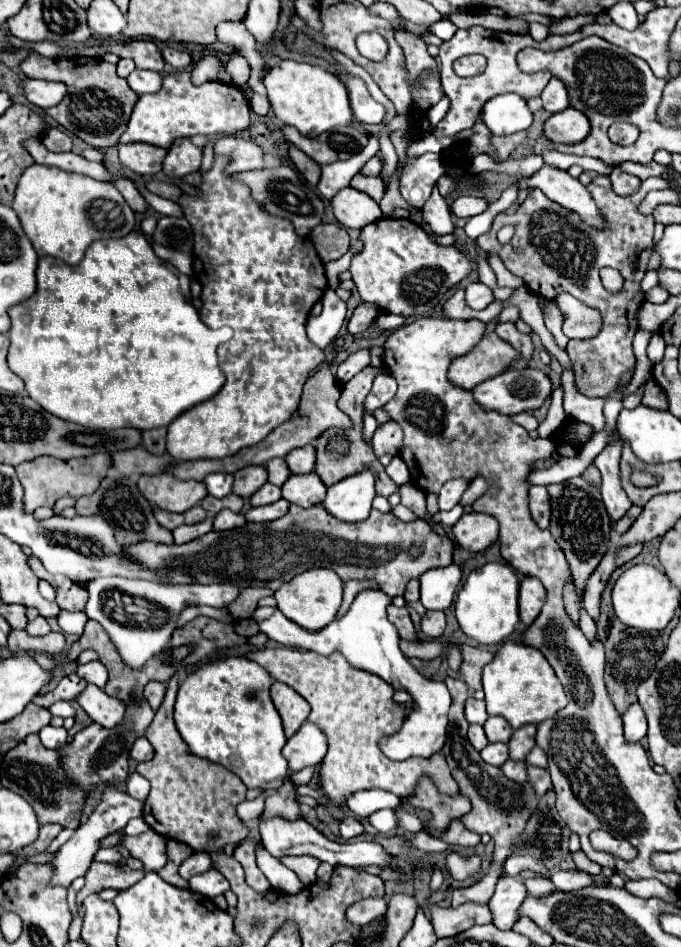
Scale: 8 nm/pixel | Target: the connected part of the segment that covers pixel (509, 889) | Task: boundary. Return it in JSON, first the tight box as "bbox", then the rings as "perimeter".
{"bbox":[488,874,526,930],"perimeter":[[[508,874],[502,876],[496,884],[494,896],[488,902],[494,914],[494,920],[492,920],[494,926],[498,926],[500,930],[510,930],[518,920],[518,910],[524,898],[526,898],[526,886],[522,884],[522,880],[512,878]]]}

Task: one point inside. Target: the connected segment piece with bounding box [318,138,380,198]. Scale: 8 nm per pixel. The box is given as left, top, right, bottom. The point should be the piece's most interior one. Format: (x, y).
(335, 176)

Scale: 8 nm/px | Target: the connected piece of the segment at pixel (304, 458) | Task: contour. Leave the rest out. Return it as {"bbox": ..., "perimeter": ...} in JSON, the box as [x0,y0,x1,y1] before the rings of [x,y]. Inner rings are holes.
{"bbox":[284,444,316,474],"perimeter":[[[310,444],[310,446],[296,448],[290,454],[286,454],[284,460],[286,460],[292,474],[310,474],[314,470],[314,462],[316,462],[314,446]]]}

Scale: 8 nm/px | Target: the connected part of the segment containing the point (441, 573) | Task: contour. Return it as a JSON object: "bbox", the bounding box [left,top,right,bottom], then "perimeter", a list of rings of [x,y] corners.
{"bbox":[420,564,462,610],"perimeter":[[[456,564],[446,568],[434,568],[420,576],[420,602],[426,610],[446,610],[452,604],[454,590],[460,584],[462,572]]]}

